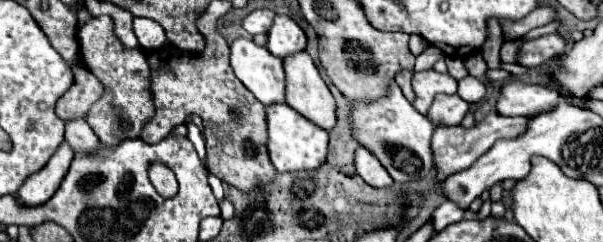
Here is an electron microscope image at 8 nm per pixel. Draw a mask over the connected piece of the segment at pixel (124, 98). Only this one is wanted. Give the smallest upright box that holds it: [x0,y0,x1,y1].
[78,16,156,148]

